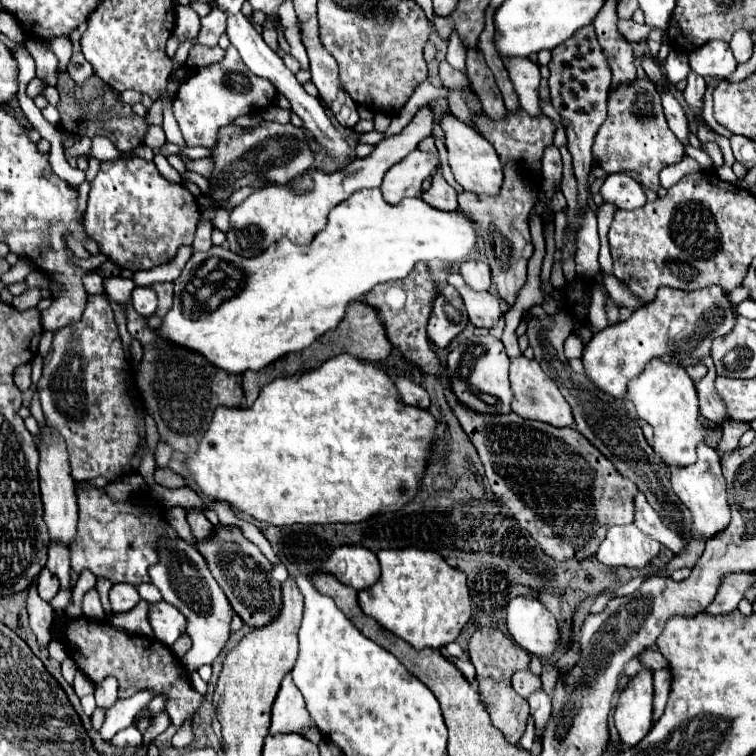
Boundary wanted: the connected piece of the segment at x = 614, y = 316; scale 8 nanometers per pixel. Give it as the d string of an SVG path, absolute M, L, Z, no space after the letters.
M606 297L606 317L608 317L610 325L618 323L618 319L620 319L620 305L614 303L610 297Z

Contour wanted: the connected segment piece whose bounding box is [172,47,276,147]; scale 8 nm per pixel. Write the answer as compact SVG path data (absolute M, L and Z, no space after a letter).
M228 47L226 57L220 63L196 69L180 85L180 91L172 103L172 111L174 111L174 117L180 125L180 131L182 131L188 147L194 147L194 145L212 147L214 137L220 127L230 125L240 115L256 113L268 105L272 105L274 99L276 99L274 85L270 81L250 73L250 69L246 69L244 61L240 59L238 51L234 47Z

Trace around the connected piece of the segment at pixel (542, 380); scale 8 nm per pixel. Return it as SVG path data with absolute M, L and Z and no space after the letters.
M524 355L518 359L512 359L510 363L510 387L512 387L512 411L518 413L524 419L534 419L534 421L544 421L554 427L572 427L574 417L568 401L560 395L558 385L542 371L536 359L526 359Z

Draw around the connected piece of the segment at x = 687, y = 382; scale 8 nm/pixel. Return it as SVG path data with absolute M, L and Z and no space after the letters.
M660 359L650 361L644 371L630 381L628 395L638 411L638 417L644 419L654 429L652 449L666 467L686 467L696 461L696 447L704 441L706 431L712 423L702 423L698 417L698 395L694 381L686 371L672 363L662 363Z

